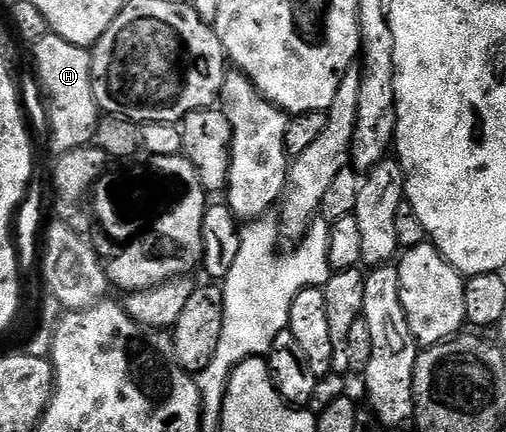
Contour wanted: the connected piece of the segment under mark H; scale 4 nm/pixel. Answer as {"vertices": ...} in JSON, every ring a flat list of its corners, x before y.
{"vertices":[[52,33,32,44,33,67,49,102,49,127,58,148,83,147,92,140,99,122,99,108,91,89,90,52]]}

